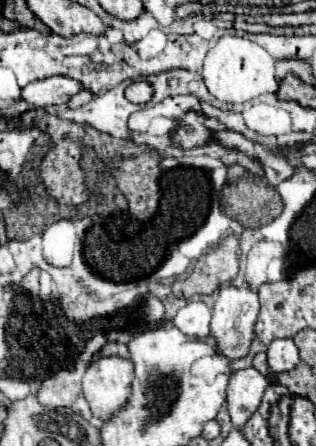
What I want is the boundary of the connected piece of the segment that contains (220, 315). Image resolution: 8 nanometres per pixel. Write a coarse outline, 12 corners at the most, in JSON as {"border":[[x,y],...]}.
{"border":[[229,285],[213,305],[211,337],[229,361],[249,353],[259,297]]}

